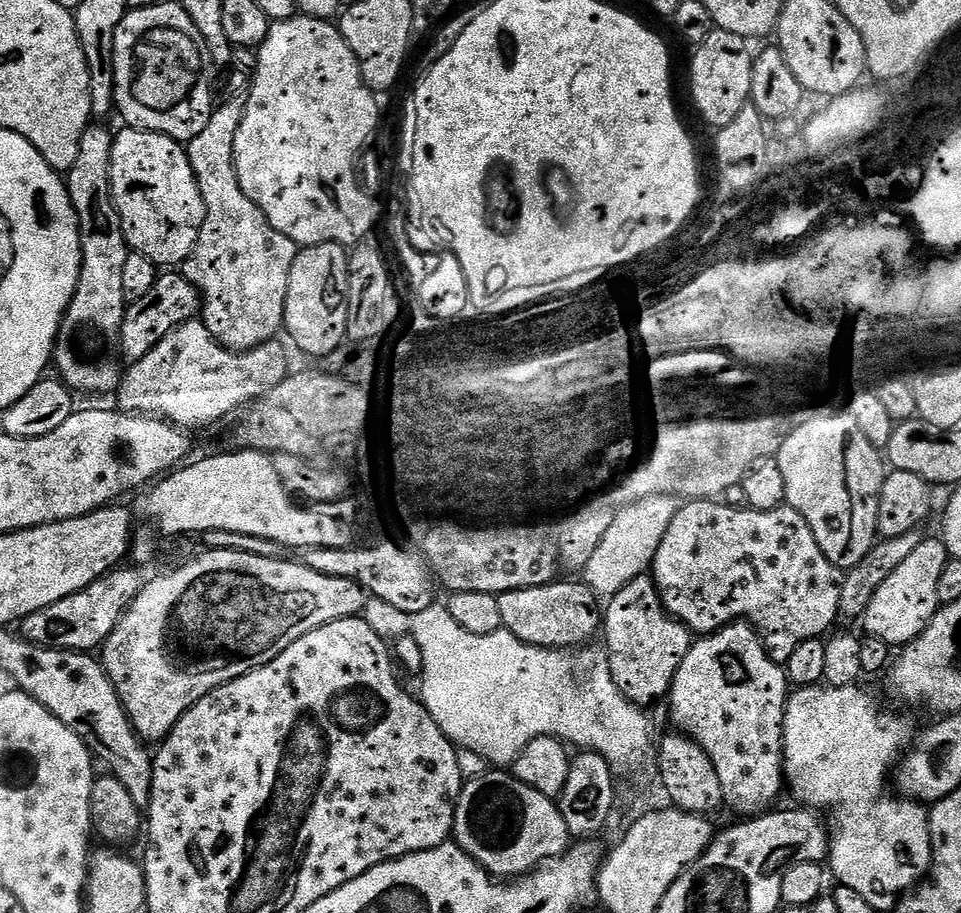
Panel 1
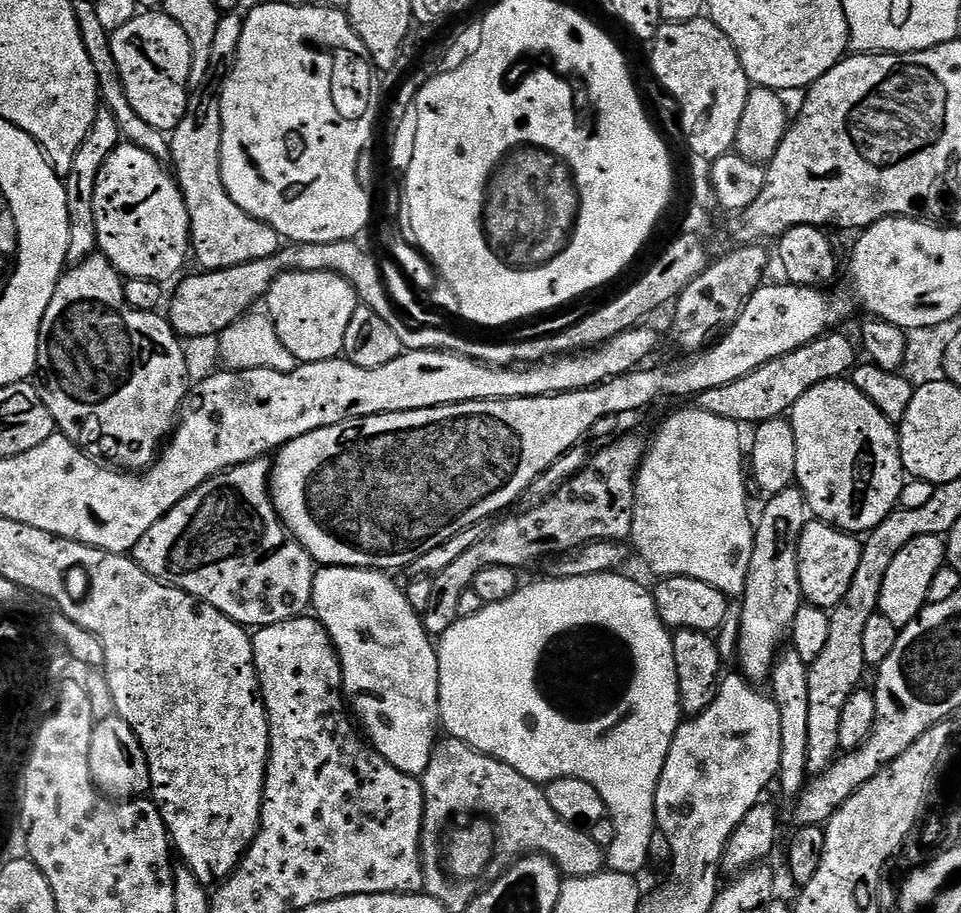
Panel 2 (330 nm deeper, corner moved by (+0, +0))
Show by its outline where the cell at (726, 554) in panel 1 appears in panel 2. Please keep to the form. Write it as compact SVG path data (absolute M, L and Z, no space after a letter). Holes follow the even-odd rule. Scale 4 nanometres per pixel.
M809 519L798 546L801 597L815 608L831 610L838 607L842 598L846 598L846 590L850 590L850 582L854 582L861 547L861 541L853 533L842 532L822 520Z

